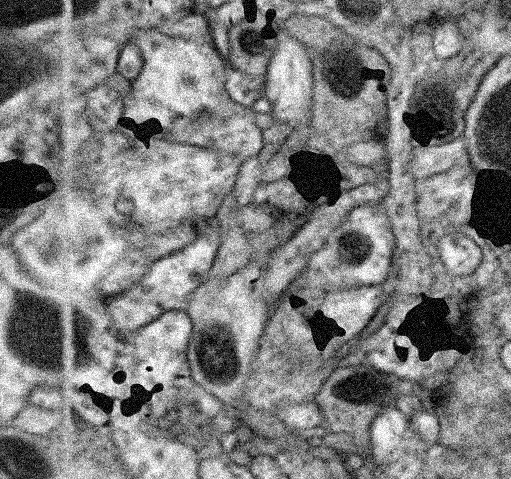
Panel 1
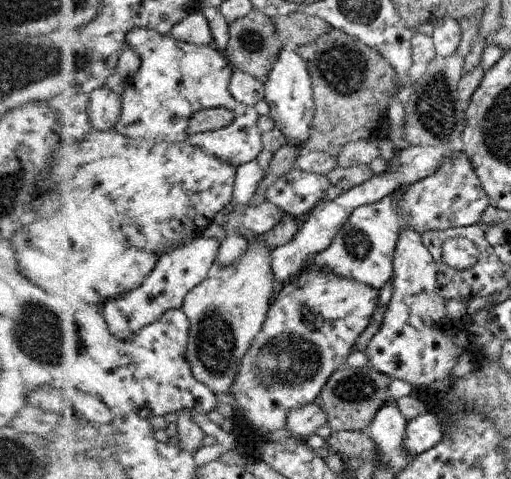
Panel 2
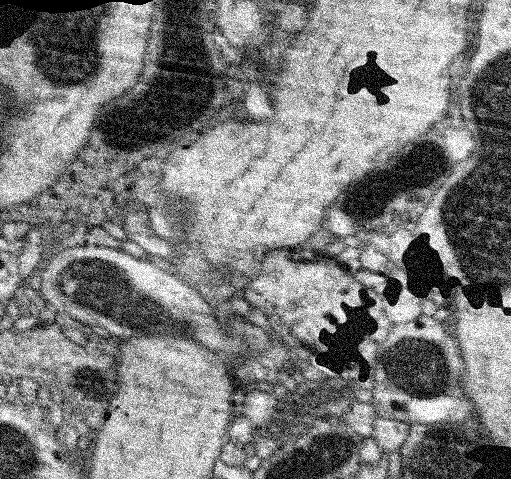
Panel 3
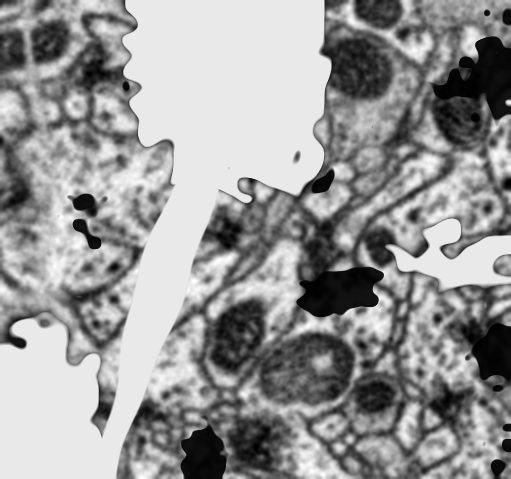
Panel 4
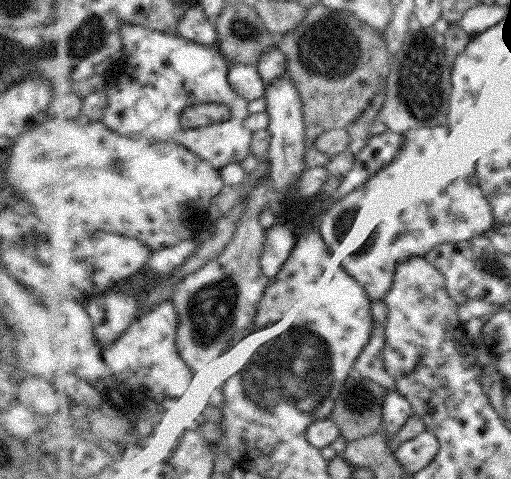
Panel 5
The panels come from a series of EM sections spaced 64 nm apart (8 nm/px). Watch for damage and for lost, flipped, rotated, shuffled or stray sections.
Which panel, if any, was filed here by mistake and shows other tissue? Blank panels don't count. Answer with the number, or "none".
3

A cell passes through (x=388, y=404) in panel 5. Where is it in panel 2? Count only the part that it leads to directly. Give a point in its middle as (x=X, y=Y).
(x=388, y=429)

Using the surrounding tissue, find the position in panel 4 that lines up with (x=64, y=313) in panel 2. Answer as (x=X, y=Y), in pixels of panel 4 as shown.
(x=41, y=306)

